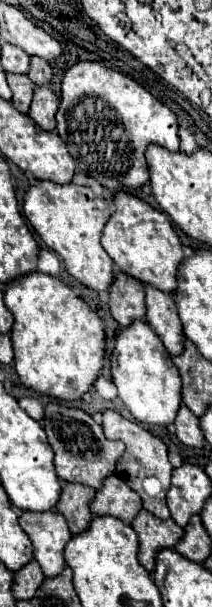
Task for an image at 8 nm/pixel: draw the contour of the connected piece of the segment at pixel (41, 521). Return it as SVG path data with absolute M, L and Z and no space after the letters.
M22 510L20 526L28 534L34 546L34 560L38 560L46 578L52 574L60 574L66 566L62 550L66 540L70 540L70 530L62 514L54 510L46 512L32 512Z

